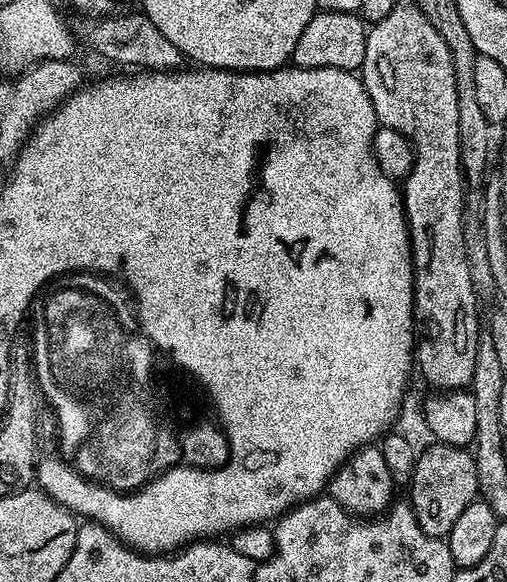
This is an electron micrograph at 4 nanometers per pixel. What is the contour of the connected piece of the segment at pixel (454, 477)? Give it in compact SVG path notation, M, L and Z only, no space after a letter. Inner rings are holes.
M436 442L419 451L414 464L414 476L410 483L412 498L410 505L418 520L418 528L426 536L447 539L450 528L454 528L458 516L470 503L478 498L478 472L475 457L465 447L448 446L445 442Z

